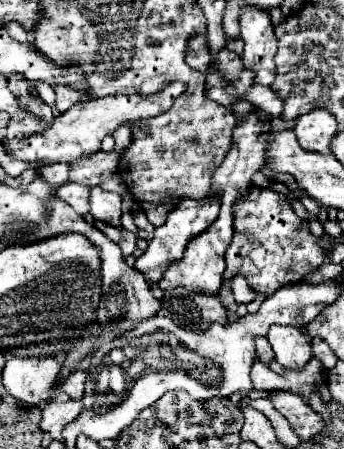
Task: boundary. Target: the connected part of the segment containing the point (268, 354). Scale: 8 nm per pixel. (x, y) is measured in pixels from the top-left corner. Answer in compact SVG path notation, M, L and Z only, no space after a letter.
M257 336L253 342L255 342L255 348L257 348L257 358L259 358L263 364L269 364L269 360L273 358L273 350L271 350L267 338Z

